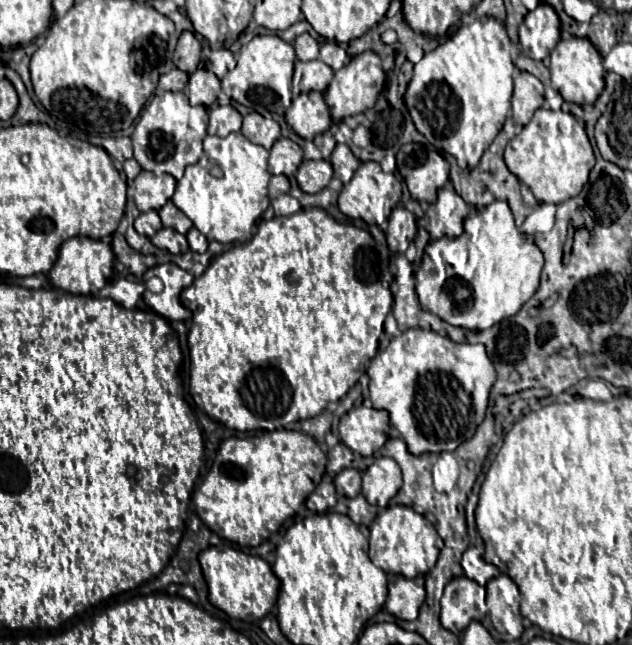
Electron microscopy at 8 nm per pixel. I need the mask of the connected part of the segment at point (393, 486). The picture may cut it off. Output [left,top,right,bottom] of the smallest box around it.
[362,458,402,508]

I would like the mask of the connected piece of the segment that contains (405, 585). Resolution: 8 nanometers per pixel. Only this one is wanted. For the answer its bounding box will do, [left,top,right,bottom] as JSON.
[384,576,426,620]

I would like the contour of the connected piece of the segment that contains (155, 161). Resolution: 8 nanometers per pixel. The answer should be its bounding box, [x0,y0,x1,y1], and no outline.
[132,92,208,180]

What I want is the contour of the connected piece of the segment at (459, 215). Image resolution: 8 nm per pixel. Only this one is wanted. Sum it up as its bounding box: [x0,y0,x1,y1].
[426,186,468,240]

